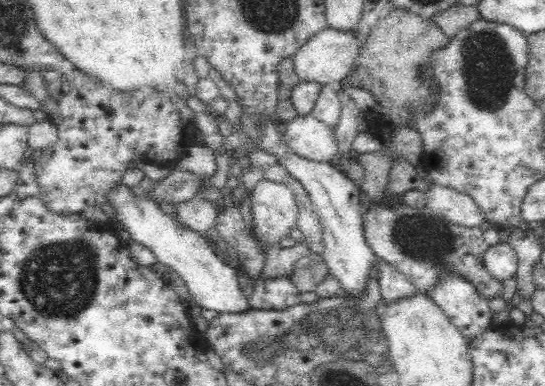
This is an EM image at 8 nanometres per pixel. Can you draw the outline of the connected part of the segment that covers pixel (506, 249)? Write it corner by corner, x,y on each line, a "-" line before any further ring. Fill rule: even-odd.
503,236
495,245
488,246
483,256
484,266
497,280
514,277
518,269
518,259
512,244

